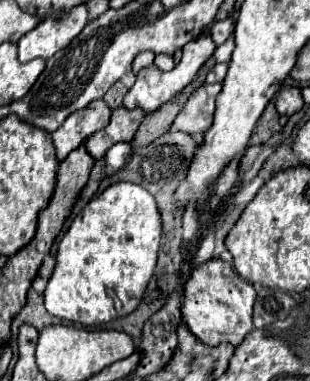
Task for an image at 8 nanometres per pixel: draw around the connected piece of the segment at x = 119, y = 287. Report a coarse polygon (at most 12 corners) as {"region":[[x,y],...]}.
{"region":[[131,182],[73,218],[43,292],[83,326],[139,306],[161,214]]}

